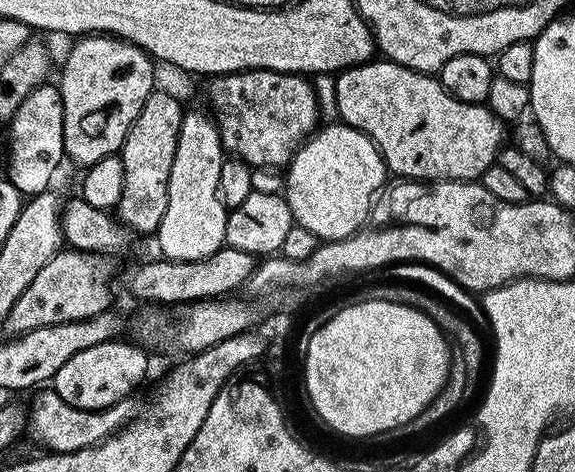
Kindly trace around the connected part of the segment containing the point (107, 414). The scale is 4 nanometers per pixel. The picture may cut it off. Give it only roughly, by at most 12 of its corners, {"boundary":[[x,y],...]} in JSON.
{"boundary":[[36,394],[27,433],[51,453],[90,449],[135,416],[126,399],[70,407]]}

